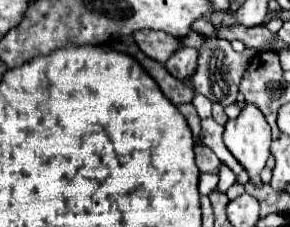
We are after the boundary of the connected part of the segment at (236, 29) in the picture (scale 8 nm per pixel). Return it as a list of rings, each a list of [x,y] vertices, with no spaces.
[[[236,24],[236,26],[230,26],[230,28],[216,28],[216,36],[218,38],[226,38],[226,40],[242,40],[248,48],[254,48],[254,50],[262,50],[260,46],[272,38],[272,32],[266,28],[266,26],[256,26],[256,28],[244,28],[242,24]]]

